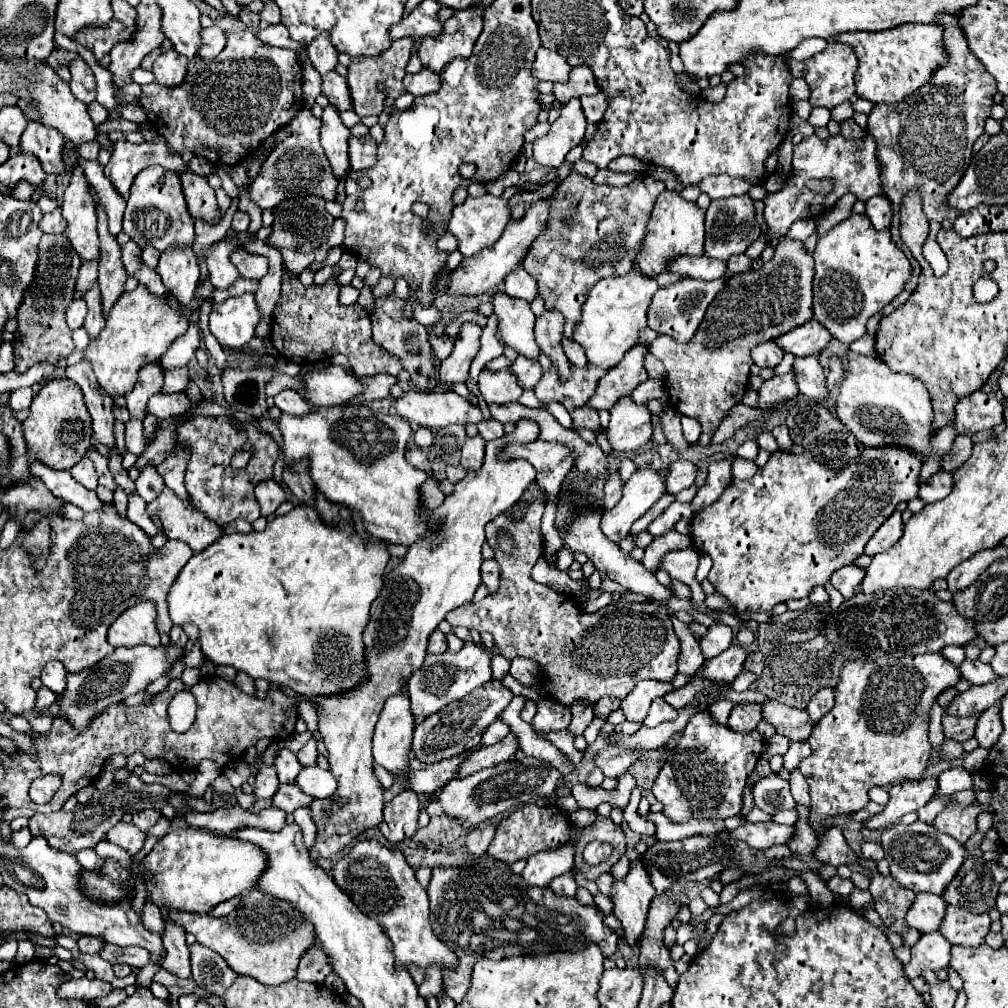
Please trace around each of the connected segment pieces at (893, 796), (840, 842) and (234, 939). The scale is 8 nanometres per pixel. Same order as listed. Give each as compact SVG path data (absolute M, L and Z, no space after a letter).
M928 776L918 782L898 782L890 788L890 800L884 806L884 810L864 822L870 830L884 830L900 820L900 816L908 812L918 812L934 794L936 794L938 782L936 778Z
M826 826L818 836L818 848L814 850L814 856L820 862L840 866L840 864L852 864L856 862L854 850L848 846L842 830L838 826Z
M256 890L244 894L236 910L224 918L196 912L168 912L168 920L194 934L198 944L218 952L236 974L250 976L270 986L294 978L302 952L308 950L308 946L314 946L312 924L304 924L300 914L282 900L272 900Z

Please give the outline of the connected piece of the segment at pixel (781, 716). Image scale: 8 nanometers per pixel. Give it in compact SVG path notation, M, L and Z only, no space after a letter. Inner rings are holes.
M766 702L762 704L762 710L764 710L764 718L776 728L776 732L790 738L792 742L808 740L814 730L814 724L810 722L810 716L804 708L800 710L776 702Z

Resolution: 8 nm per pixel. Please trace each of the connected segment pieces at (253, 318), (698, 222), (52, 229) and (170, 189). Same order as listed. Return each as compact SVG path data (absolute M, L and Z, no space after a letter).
M254 294L230 296L220 304L212 306L210 332L222 346L242 348L254 338L254 330L260 324L262 314L258 310Z
M664 190L654 204L654 212L648 222L648 236L642 242L642 252L636 256L634 268L640 268L640 272L644 270L648 276L658 276L666 270L666 262L680 254L700 256L704 248L704 214L706 212L696 202L682 198L680 192Z
M56 208L54 212L50 214L44 214L42 220L40 220L40 228L42 232L50 232L50 234L62 234L64 228L66 228L66 220L60 212L60 208Z
M152 166L152 168L144 168L144 172L136 176L124 212L124 232L140 248L154 246L160 252L164 252L172 244L182 244L186 248L192 248L196 238L194 220L188 214L186 200L182 194L182 184L176 172L170 172L160 166Z

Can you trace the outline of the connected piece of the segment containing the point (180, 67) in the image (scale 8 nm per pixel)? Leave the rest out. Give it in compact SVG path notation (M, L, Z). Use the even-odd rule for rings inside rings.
M170 48L168 52L162 52L158 56L152 72L162 86L180 86L186 76L186 66L188 58L180 56L174 48Z

